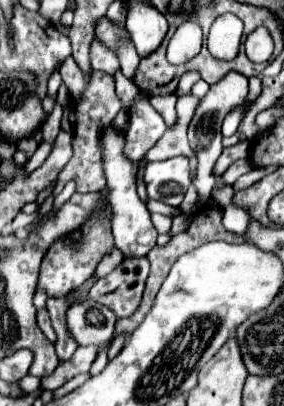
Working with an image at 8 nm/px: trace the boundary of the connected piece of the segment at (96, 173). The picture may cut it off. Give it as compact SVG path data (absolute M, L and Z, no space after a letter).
M72 56L66 58L64 64L62 64L62 80L68 86L70 96L74 98L76 126L74 126L74 140L72 140L74 156L64 166L64 170L58 174L56 184L66 184L66 182L74 180L76 182L76 192L98 192L98 190L106 188L106 178L104 178L104 172L102 172L100 144L98 144L100 128L106 128L116 118L116 114L122 110L122 104L120 104L116 92L114 92L112 76L94 70L92 76L90 76L90 84L86 84L86 76L82 76L82 72L74 64Z

